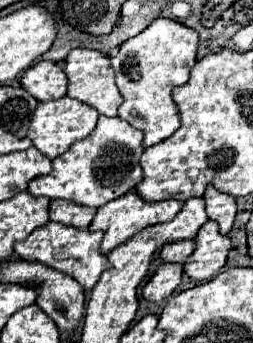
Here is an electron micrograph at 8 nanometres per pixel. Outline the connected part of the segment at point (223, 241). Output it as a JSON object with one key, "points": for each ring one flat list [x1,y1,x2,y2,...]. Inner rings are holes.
{"points":[[209,220,205,226,199,228,195,242,197,248,183,266,189,278,205,282,211,280,225,266,231,250,231,240,229,236,223,236,219,232,217,222]]}

